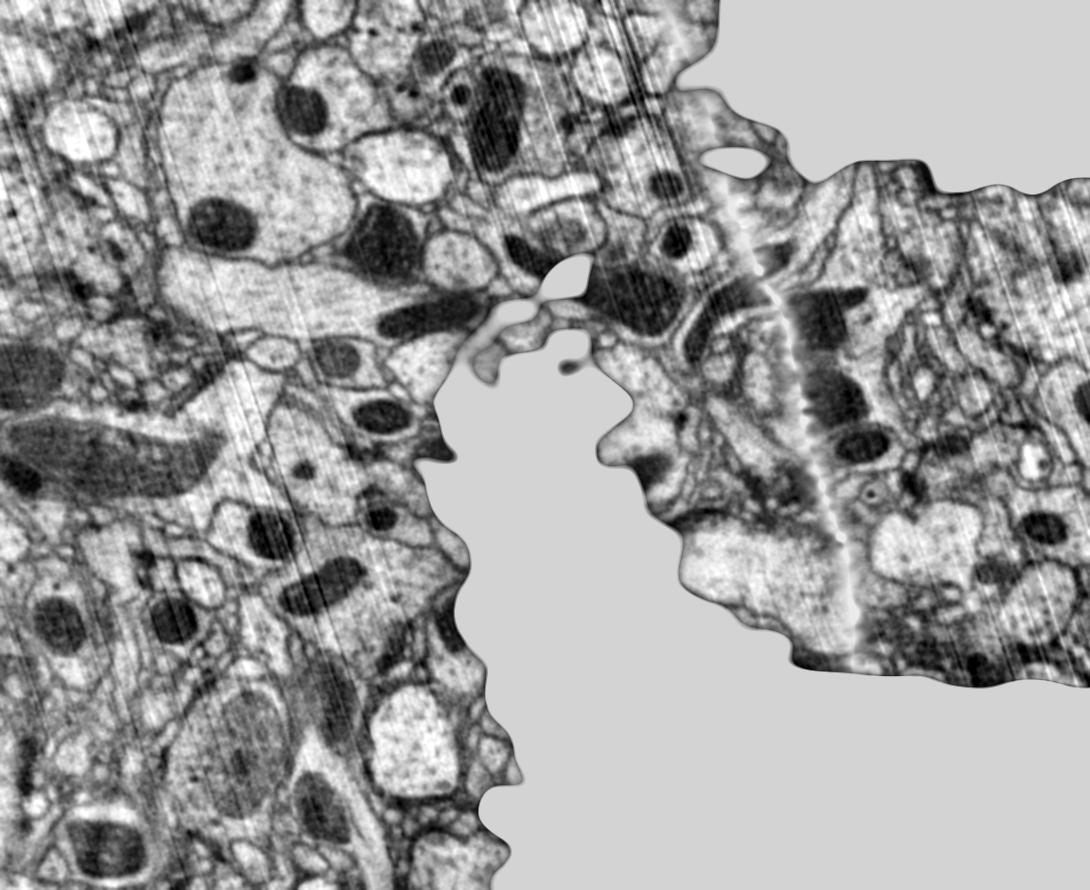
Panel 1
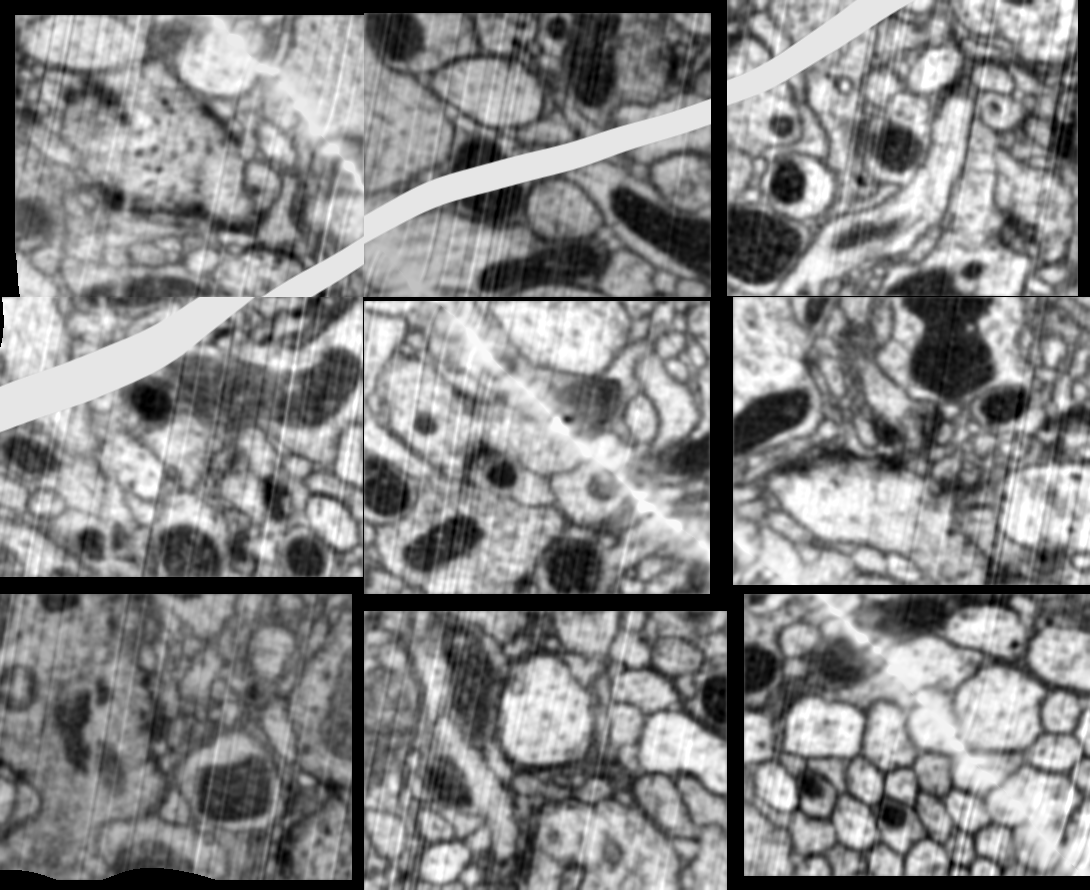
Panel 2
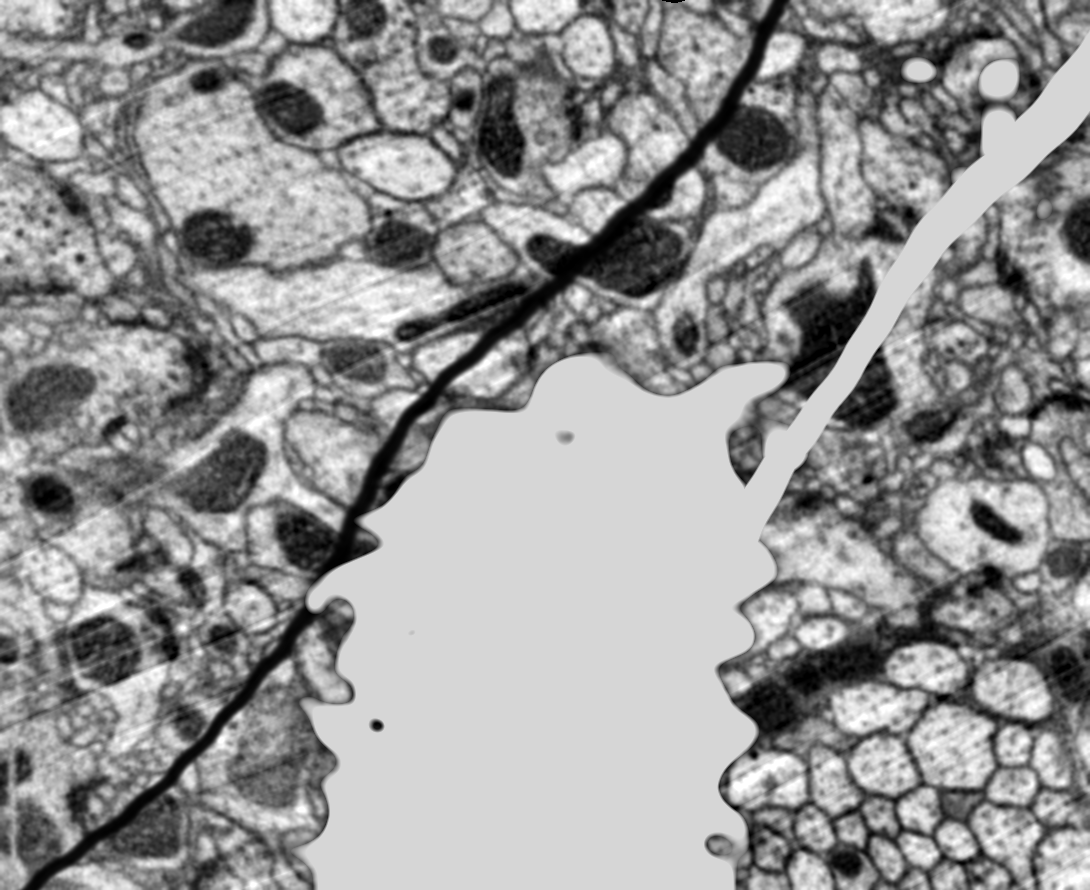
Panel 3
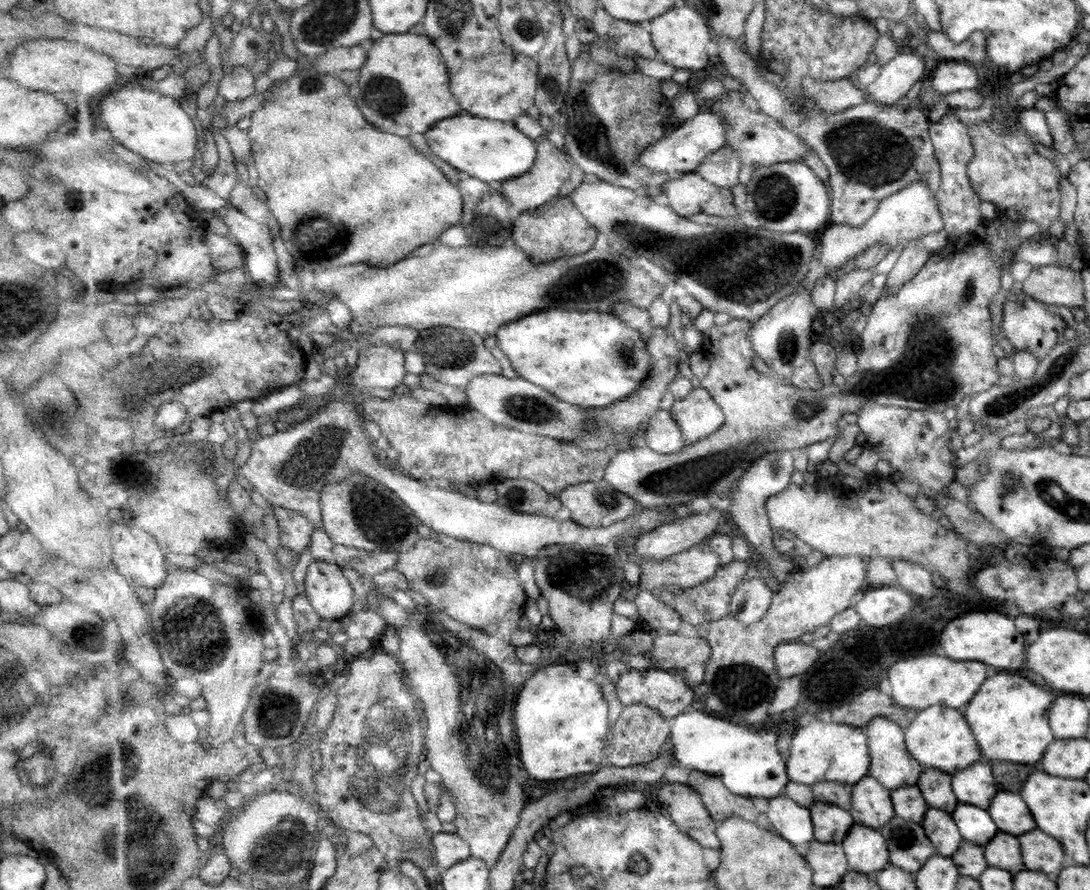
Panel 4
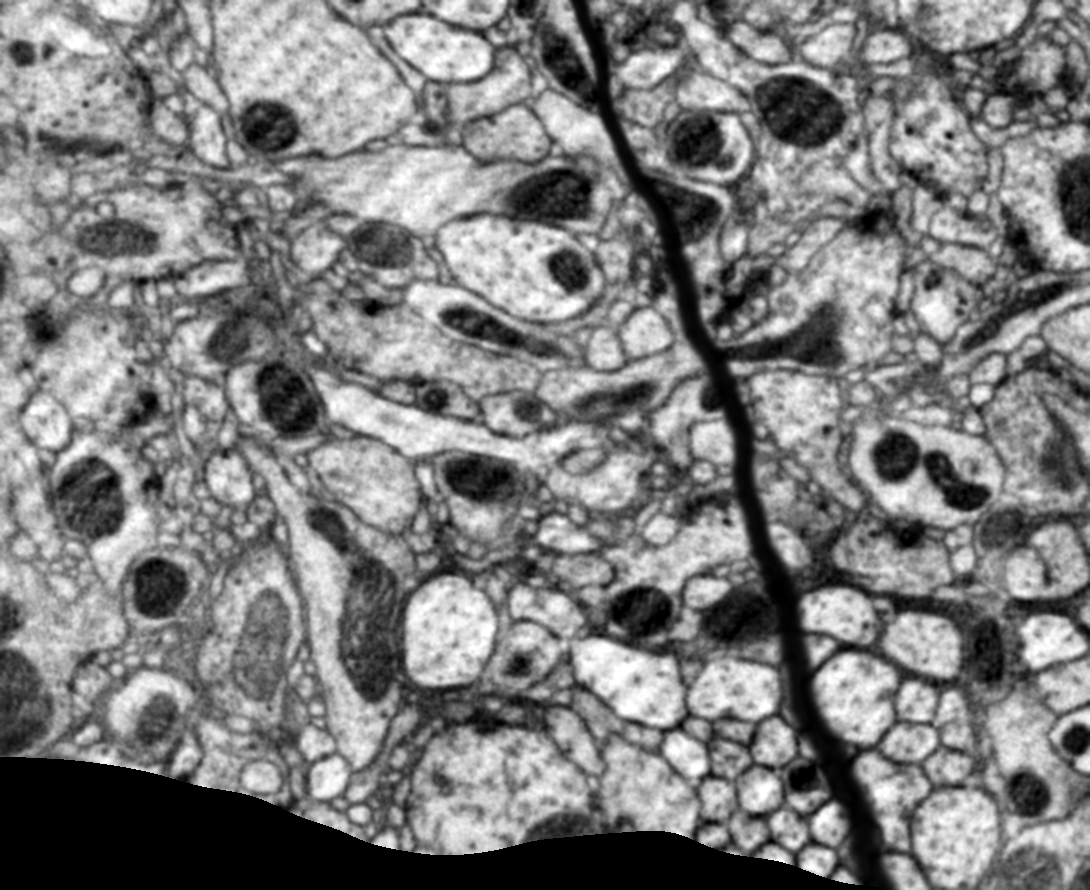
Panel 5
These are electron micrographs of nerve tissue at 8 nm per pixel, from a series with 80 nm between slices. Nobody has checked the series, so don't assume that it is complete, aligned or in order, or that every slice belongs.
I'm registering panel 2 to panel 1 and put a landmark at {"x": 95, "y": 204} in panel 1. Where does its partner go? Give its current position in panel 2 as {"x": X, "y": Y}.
{"x": 233, "y": 141}

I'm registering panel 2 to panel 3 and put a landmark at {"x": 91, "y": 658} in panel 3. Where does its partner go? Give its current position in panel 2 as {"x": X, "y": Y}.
{"x": 178, "y": 567}

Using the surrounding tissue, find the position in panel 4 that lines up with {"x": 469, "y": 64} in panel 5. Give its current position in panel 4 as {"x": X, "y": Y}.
{"x": 508, "y": 159}

